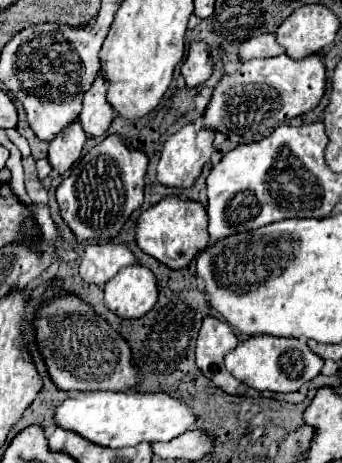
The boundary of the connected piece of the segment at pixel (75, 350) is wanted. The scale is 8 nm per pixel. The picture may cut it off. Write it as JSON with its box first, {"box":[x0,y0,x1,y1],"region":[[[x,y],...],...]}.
{"box":[36,294,136,390],"region":[[[60,294],[50,304],[42,306],[36,318],[38,348],[46,358],[48,372],[60,390],[128,390],[136,384],[136,368],[130,364],[130,348],[102,320],[92,306],[70,296]]]}

